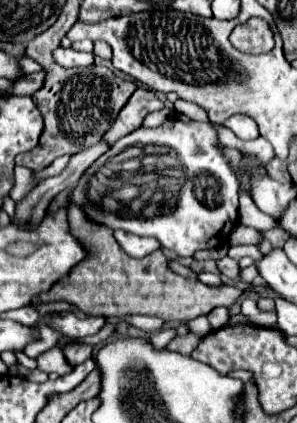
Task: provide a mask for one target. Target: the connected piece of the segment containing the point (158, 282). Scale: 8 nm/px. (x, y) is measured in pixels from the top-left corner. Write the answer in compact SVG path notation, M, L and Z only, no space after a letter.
M78 204L68 206L66 212L70 232L80 242L80 246L84 246L86 258L78 262L64 278L54 282L50 290L40 292L40 302L64 300L84 314L104 318L150 312L152 316L160 316L164 322L186 322L208 314L216 306L230 306L242 294L242 290L234 286L210 288L196 278L184 278L180 274L174 274L168 268L162 250L156 250L140 260L130 258L128 254L124 254L124 250L120 250L118 242L112 236L112 230L104 224L90 220Z

